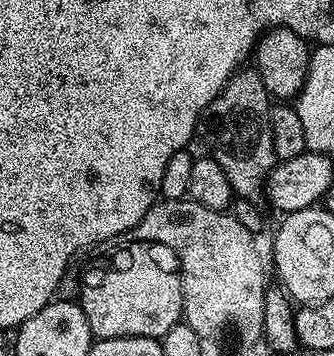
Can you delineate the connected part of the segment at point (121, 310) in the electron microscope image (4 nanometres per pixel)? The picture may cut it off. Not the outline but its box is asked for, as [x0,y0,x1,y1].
[80,241,183,339]

